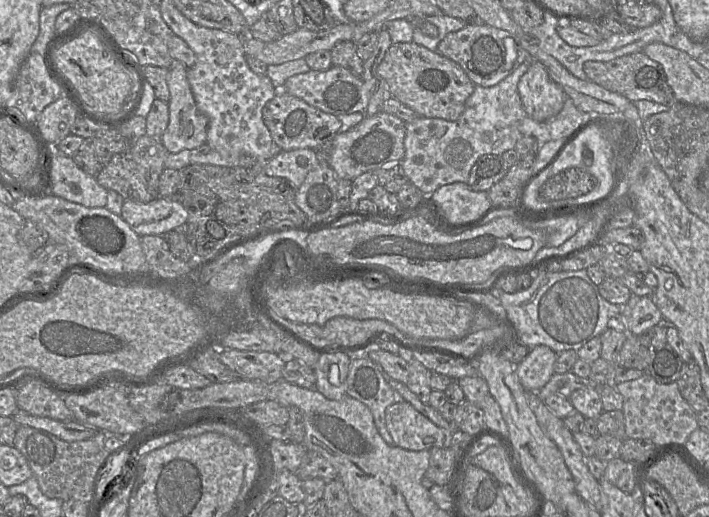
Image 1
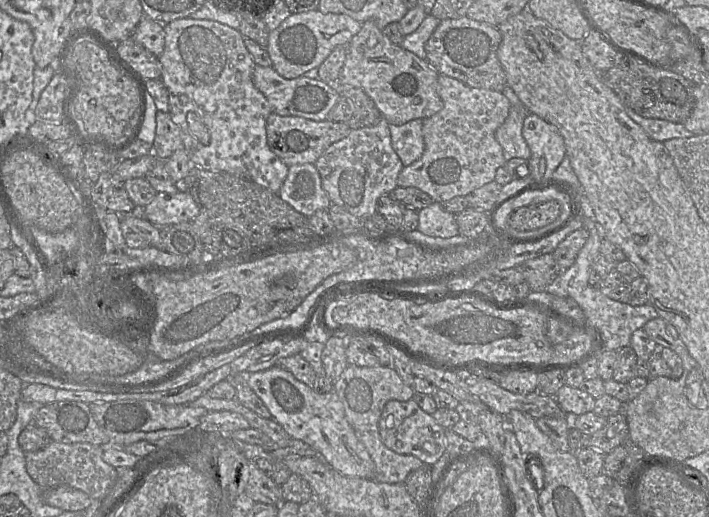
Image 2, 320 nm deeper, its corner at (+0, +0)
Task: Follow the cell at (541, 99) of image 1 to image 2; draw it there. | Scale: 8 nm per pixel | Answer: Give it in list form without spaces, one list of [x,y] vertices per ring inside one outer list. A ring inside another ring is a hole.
[[[533,113],[524,119],[522,135],[531,152],[527,164],[533,181],[527,185],[531,188],[548,185],[566,155],[562,135],[554,125]]]

